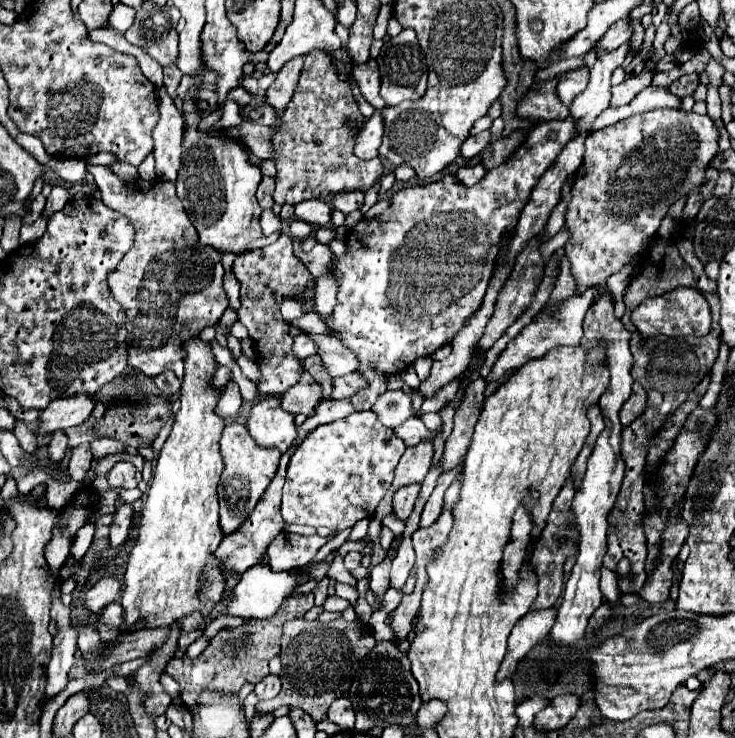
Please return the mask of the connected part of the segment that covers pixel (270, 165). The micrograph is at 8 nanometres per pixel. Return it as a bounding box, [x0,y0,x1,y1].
[249,156,276,179]

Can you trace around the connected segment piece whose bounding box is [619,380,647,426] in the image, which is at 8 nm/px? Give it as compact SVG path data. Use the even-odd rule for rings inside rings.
M635 380L635 382L633 382L633 394L629 396L629 400L623 404L623 408L621 408L621 412L619 412L621 424L623 424L623 426L631 424L631 422L645 410L645 404L647 404L647 394L645 394L643 386Z

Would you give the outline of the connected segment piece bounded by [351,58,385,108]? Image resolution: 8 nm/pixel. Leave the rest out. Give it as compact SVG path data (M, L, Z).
M369 58L363 64L353 64L353 80L359 86L363 98L373 106L373 108L385 108L385 100L381 100L379 96L379 84L381 84L381 76L377 70L377 62L373 58Z

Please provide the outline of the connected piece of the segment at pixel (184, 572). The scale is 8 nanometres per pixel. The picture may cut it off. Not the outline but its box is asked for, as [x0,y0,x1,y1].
[121,336,225,716]

